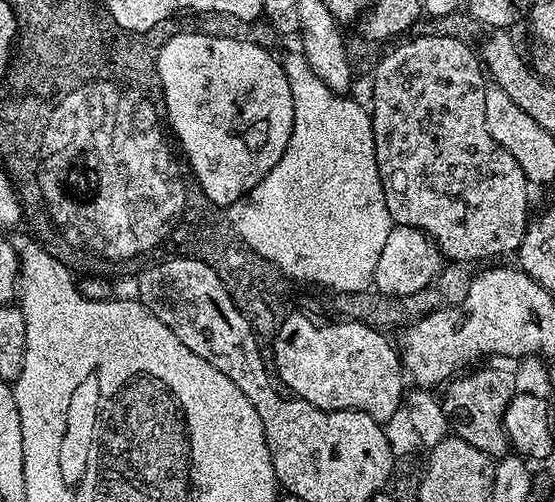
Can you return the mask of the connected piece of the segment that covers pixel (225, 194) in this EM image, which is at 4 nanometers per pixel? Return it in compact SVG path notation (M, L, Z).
M186 30L183 34L172 35L156 50L154 68L158 71L159 84L162 86L165 121L169 129L170 126L174 129L190 161L190 173L211 204L229 207L230 203L246 193L259 173L258 153L270 134L274 101L286 86L286 75L282 73L279 59L274 59L264 47L245 42L242 38L225 38L222 34L201 34L198 30Z

